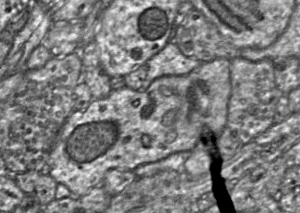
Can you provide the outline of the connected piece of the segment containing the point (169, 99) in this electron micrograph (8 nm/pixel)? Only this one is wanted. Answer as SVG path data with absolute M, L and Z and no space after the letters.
M216 58L208 62L202 62L197 68L185 75L162 76L155 79L145 90L133 90L126 86L112 90L109 95L102 99L93 99L85 110L73 110L62 125L57 139L50 151L47 170L57 183L64 184L71 191L71 196L81 197L93 187L100 186L105 173L110 169L131 170L146 163L152 163L166 158L172 153L191 151L199 142L207 137L218 137L227 127L228 104L231 95L231 59Z

